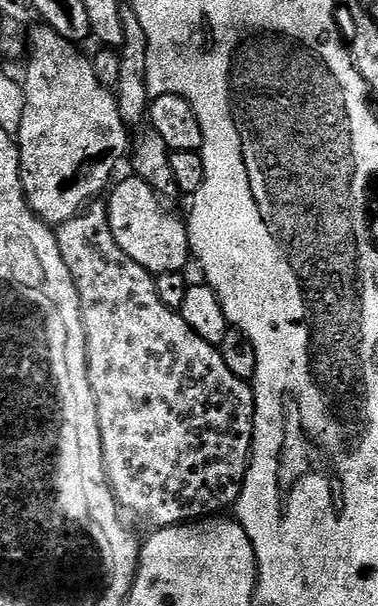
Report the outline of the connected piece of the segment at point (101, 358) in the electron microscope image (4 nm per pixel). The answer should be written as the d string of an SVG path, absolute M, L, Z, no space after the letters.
M95 201L83 210L81 215L72 217L66 223L61 224L56 231L58 244L60 245L60 257L64 257L64 265L68 265L68 273L72 273L72 281L76 285L76 293L80 297L80 305L82 306L82 324L84 325L84 333L86 334L86 360L88 361L88 385L92 385L92 397L96 397L96 417L100 425L100 441L102 442L102 460L104 461L104 469L106 470L106 479L110 482L110 488L114 494L114 500L118 502L119 508L127 516L131 515L134 519L139 519L142 523L147 523L150 529L159 527L177 527L180 523L189 523L191 521L201 521L207 517L218 517L237 504L240 493L242 492L242 483L246 479L246 470L250 468L250 448L254 445L254 388L249 382L240 377L236 377L236 373L232 373L232 369L228 369L228 365L224 365L224 357L221 350L215 344L204 341L204 337L196 337L196 333L192 333L192 329L188 325L188 321L184 321L184 317L172 309L168 309L168 305L164 305L164 301L160 301L160 293L156 293L156 285L154 284L155 276L150 274L148 269L144 269L144 265L136 265L136 261L132 261L132 257L128 257L128 253L124 253L124 249L120 249L120 245L116 245L116 237L112 237L112 229L108 225L108 209L105 202Z

